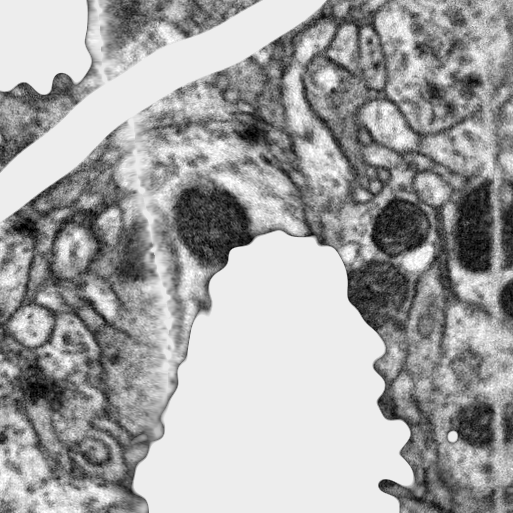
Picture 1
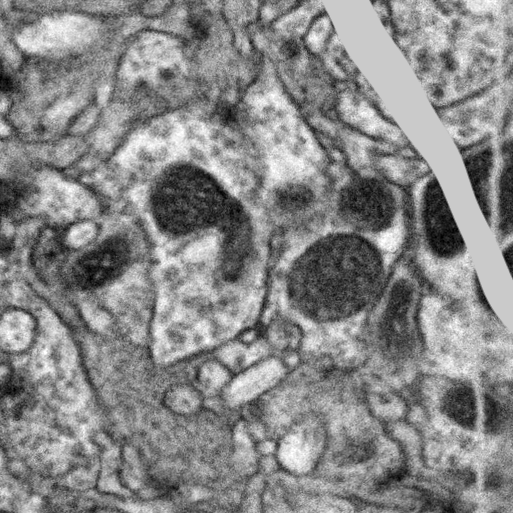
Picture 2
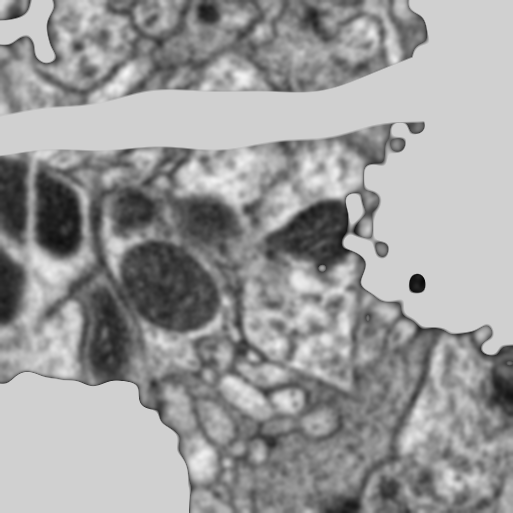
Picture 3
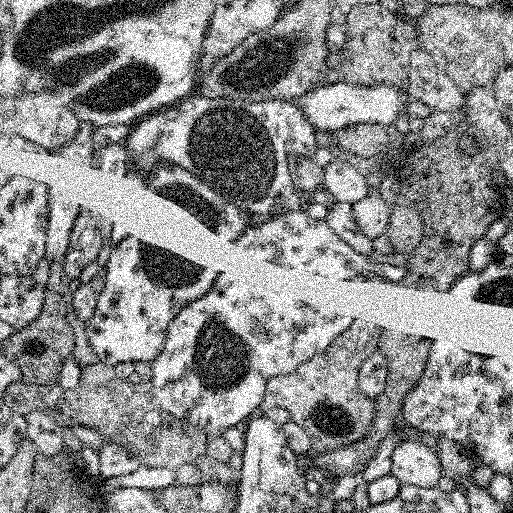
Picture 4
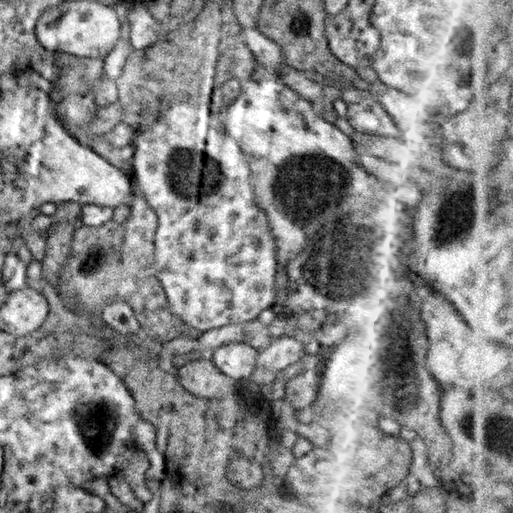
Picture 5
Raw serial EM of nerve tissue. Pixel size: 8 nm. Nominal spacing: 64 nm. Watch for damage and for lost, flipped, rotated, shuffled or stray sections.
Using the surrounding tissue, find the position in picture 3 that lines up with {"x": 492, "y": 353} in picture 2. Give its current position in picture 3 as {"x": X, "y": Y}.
{"x": 14, "y": 366}

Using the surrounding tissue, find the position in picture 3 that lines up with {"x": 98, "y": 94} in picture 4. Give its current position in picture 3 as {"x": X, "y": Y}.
{"x": 48, "y": 197}

